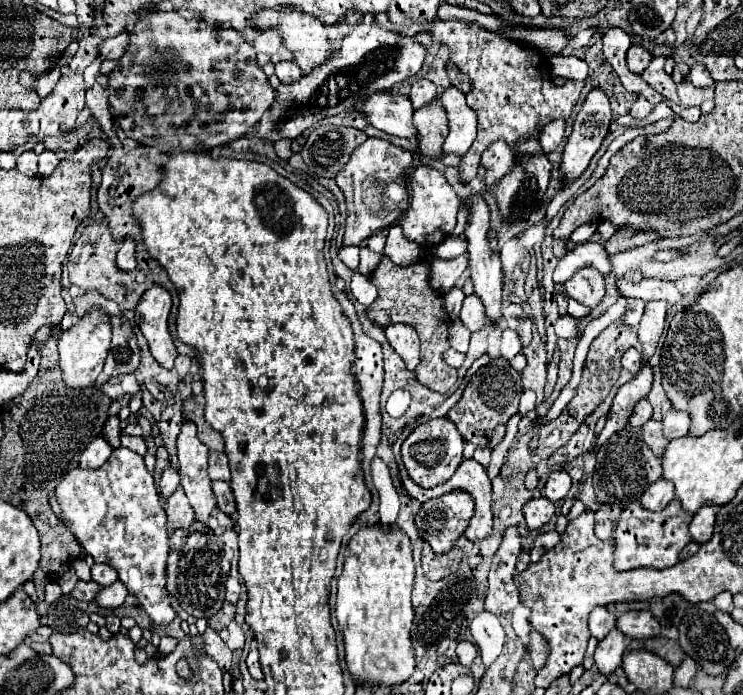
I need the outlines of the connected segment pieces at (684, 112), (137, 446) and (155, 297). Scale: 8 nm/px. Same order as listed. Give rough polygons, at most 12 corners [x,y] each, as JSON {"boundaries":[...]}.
{"boundaries":[[[669,102],[668,106],[684,119],[698,121],[700,108],[684,107]],[[122,433],[122,445],[130,451],[146,455],[142,437],[128,437]],[[162,285],[140,297],[134,319],[152,357],[166,369],[178,357],[168,333],[172,297]]]}

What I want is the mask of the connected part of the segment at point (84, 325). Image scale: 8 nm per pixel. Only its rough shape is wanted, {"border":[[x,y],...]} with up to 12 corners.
{"border":[[92,309],[58,341],[64,385],[92,387],[110,317]]}

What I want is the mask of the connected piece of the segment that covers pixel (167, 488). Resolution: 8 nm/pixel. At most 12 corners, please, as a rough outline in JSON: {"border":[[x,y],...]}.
{"border":[[168,467],[160,479],[160,497],[166,501],[178,487],[178,471]]}

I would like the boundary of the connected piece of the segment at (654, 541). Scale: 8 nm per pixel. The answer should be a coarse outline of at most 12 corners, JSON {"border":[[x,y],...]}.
{"border":[[678,499],[630,503],[616,525],[614,569],[666,569],[692,541]]}

